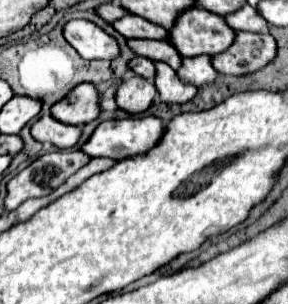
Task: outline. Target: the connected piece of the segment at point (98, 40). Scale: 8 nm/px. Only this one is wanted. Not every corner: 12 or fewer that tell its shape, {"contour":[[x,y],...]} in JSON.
{"contour":[[73,19],[63,37],[83,59],[113,59],[117,41],[91,21]]}

